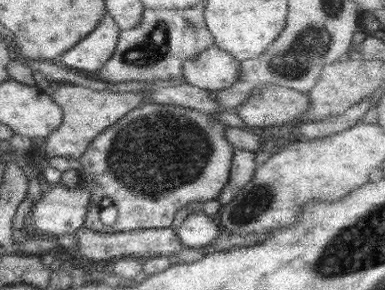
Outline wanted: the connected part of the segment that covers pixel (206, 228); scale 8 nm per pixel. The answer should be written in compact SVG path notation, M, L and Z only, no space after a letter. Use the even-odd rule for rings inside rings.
M212 209L188 214L184 222L175 228L180 241L187 248L194 249L212 244L222 231Z

